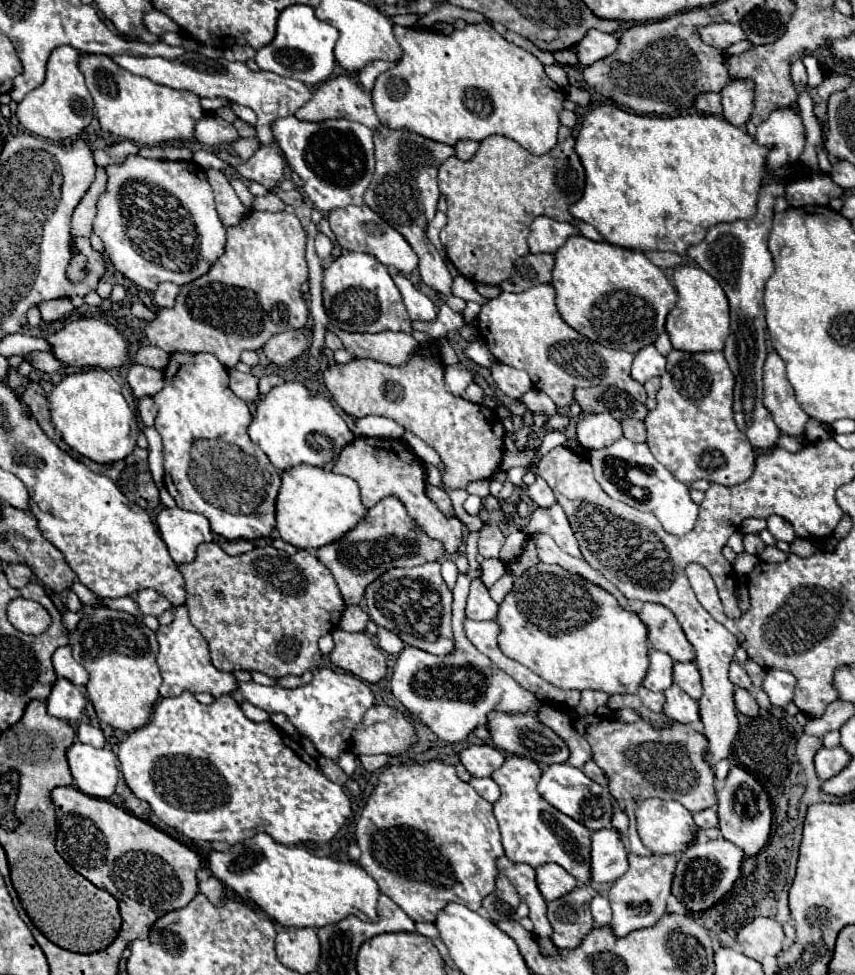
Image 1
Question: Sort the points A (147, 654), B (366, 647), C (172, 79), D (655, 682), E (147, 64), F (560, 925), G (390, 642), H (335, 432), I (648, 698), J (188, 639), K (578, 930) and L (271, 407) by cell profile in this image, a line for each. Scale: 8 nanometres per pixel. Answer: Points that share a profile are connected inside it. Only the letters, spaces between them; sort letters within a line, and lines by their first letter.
A
B
C E
D
F K
G
H L
I
J

